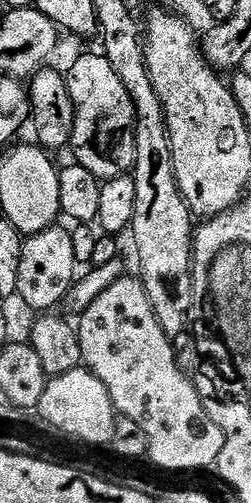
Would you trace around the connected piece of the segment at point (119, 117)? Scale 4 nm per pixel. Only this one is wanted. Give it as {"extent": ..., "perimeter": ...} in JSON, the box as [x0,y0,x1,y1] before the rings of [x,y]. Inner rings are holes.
{"extent":[65,54,135,182],"perimeter":[[[102,54],[77,57],[65,75],[75,107],[70,143],[76,148],[74,163],[85,166],[101,182],[128,175],[135,166],[135,110],[125,82]]]}

